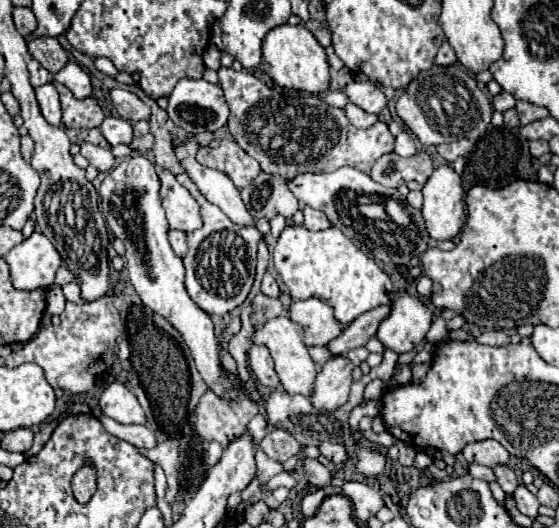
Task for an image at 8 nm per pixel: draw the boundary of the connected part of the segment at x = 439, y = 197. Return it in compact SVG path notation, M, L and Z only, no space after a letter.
M450 164L434 168L424 188L422 216L426 230L434 240L452 240L464 226L464 190L462 180Z

